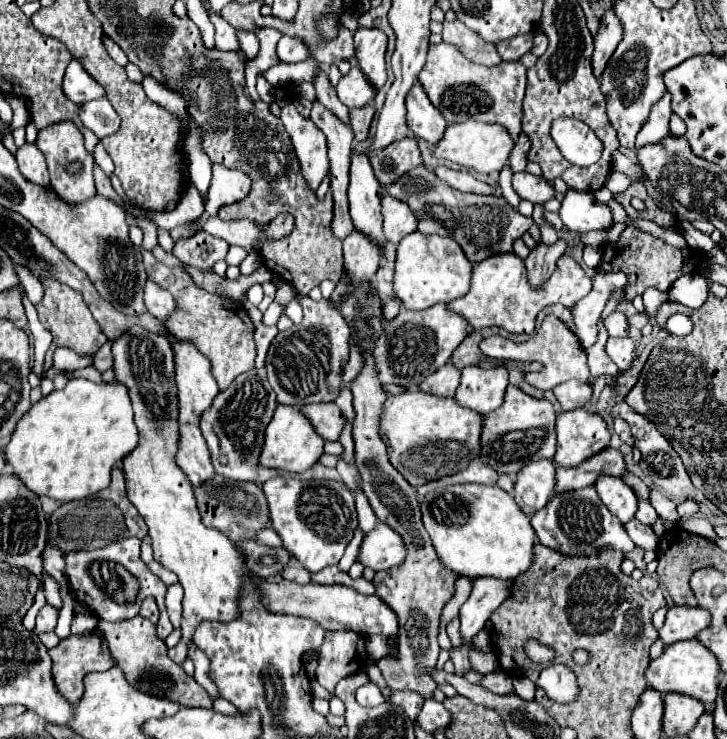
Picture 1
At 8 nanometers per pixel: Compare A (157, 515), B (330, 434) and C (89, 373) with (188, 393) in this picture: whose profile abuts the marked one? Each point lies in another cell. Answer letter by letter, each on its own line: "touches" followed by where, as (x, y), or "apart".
A: touches (174, 379)
B: apart
C: apart

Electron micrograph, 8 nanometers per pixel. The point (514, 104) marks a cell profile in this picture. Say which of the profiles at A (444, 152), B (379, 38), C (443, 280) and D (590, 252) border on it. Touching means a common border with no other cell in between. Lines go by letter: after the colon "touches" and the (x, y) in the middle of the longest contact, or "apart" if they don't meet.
A: touches (493, 123)
B: apart
C: apart
D: apart

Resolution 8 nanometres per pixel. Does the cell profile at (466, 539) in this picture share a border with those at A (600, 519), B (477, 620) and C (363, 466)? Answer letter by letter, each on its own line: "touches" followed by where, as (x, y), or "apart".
A: touches (533, 529)
B: touches (495, 577)
C: touches (430, 539)

